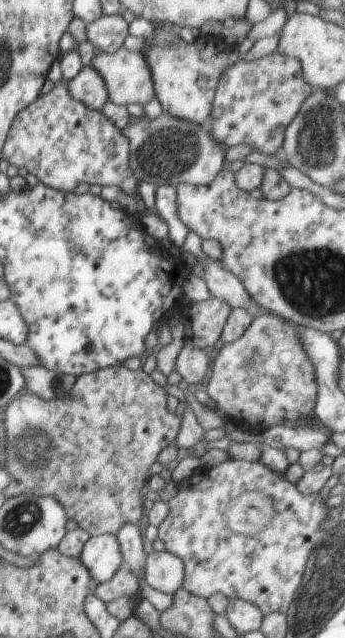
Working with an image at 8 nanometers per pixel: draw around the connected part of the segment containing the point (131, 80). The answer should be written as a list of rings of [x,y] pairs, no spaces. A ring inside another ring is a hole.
[[[125,47],[111,52],[102,52],[91,61],[91,67],[101,75],[107,88],[108,101],[117,105],[145,105],[155,99],[151,71],[145,59],[145,51],[128,51]]]

